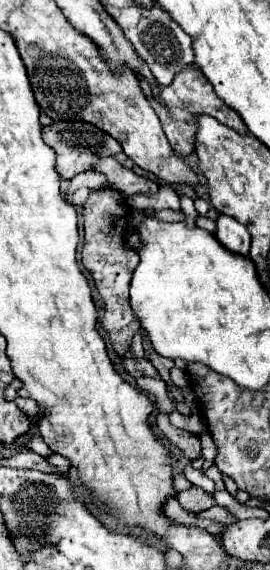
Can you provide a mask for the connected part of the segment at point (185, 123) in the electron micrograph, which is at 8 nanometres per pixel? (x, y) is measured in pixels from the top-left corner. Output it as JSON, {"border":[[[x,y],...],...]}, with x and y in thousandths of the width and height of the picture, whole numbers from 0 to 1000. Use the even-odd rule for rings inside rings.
{"border":[[[719,111],[689,114],[689,121],[667,125],[667,128],[644,135],[637,149],[615,149],[615,153],[607,153],[607,149],[585,149],[593,170],[600,170],[600,177],[607,177],[607,188],[600,188],[600,177],[585,181],[585,174],[563,167],[563,149],[556,149],[548,142],[533,142],[533,135],[519,135],[519,128],[504,128],[533,167],[548,170],[563,191],[585,198],[585,205],[593,205],[593,212],[600,212],[600,223],[607,223],[607,233],[615,233],[637,261],[644,261],[659,272],[696,272],[696,268],[719,265],[719,233],[726,233],[726,212],[719,212],[719,205],[726,205],[733,198],[785,202],[785,205],[800,205],[807,212],[822,212],[830,219],[874,226],[881,233],[919,233],[919,226],[911,226],[904,212],[889,209],[889,202],[881,202],[867,191],[852,191],[852,188],[793,163],[785,149],[778,149],[770,139],[748,132],[748,125],[741,125],[741,121],[719,121],[719,118],[726,118]]]}

